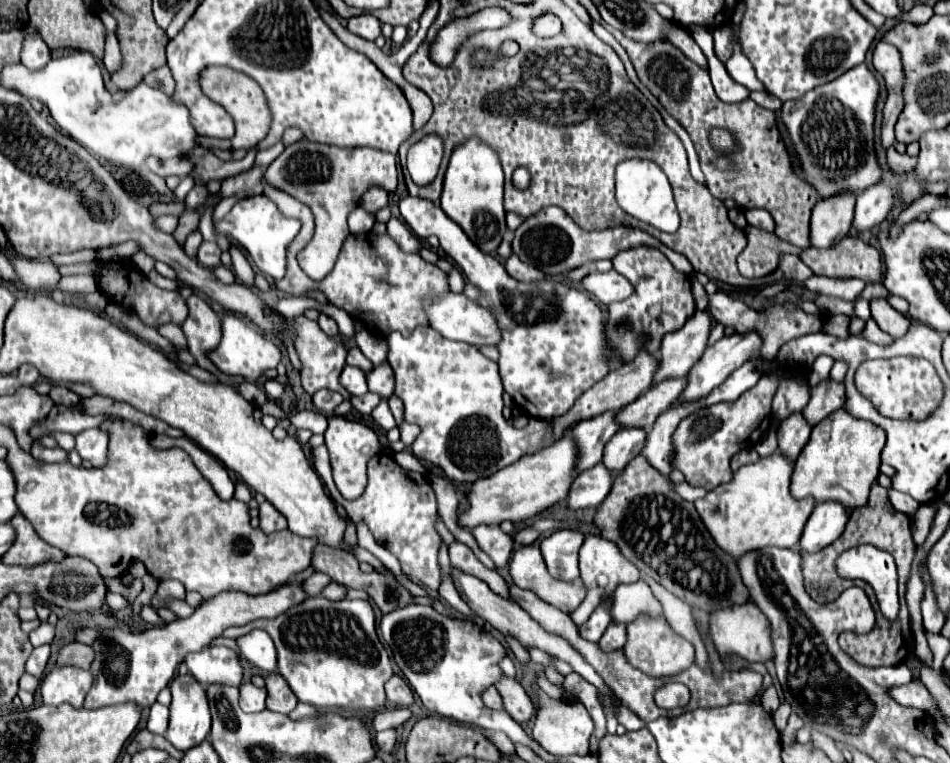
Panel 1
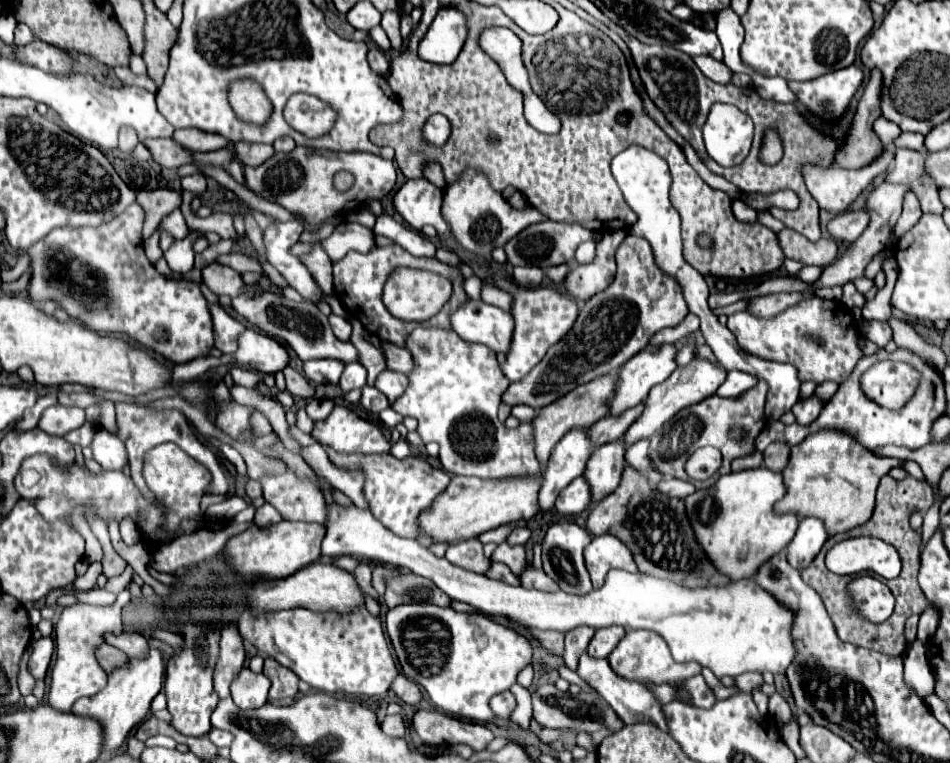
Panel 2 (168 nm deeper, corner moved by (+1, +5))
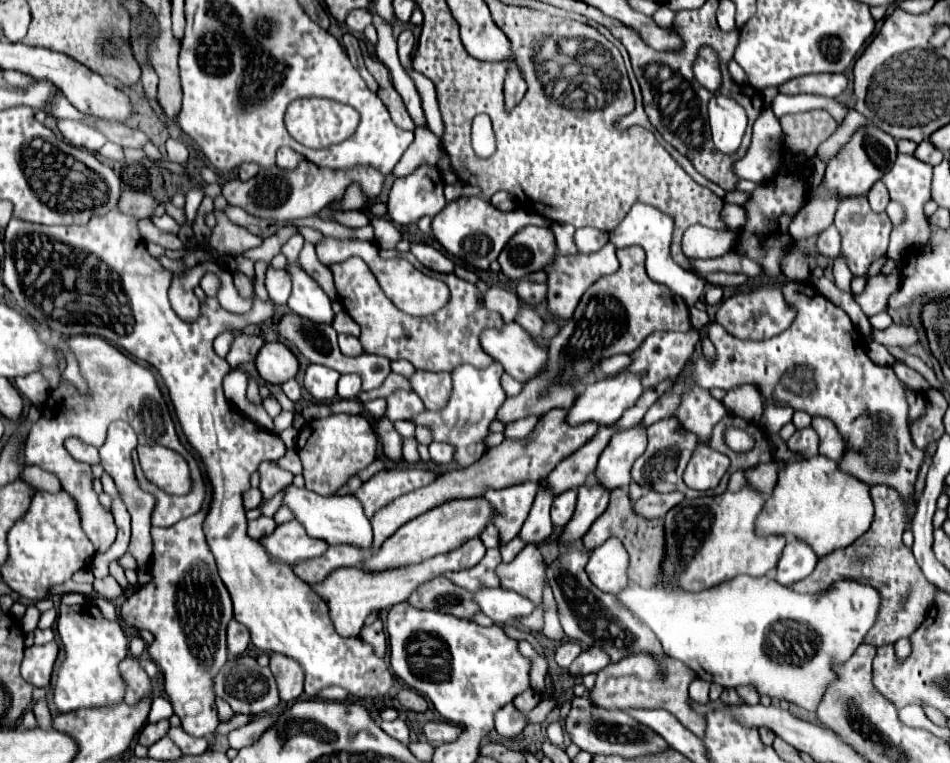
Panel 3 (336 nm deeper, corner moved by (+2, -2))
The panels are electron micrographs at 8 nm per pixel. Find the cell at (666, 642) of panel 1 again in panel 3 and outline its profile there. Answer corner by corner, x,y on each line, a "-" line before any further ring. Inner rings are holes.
633,655
615,665
611,663
609,667
605,667
597,673
597,681
595,681
593,689
589,691
589,701
593,701
593,705
597,705
597,707
619,709
619,711
665,709
671,715
675,715
685,727
689,727
697,737
705,737
705,727
707,727
705,717
699,717
685,703
689,699
687,687
693,679
695,679
695,673
677,659
667,657
663,667
659,667
649,655

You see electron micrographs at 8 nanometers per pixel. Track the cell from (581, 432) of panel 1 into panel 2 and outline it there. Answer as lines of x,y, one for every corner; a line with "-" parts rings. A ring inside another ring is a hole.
572,428
554,448
550,462
544,466
544,480
540,490
542,510
554,506
556,496
566,488
574,478
582,476
586,462
592,456
592,440
588,428

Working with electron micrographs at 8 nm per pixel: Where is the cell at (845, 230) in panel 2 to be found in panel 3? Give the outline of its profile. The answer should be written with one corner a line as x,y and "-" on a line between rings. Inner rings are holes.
829,227
827,231
823,231
815,243
817,251
829,259
835,259
841,253
841,235
837,233
835,227

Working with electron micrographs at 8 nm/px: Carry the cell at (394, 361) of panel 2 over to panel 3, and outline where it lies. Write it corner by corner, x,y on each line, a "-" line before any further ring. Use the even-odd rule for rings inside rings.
417,371
411,377
411,385
427,409
443,409
449,401
451,389
453,389
451,373

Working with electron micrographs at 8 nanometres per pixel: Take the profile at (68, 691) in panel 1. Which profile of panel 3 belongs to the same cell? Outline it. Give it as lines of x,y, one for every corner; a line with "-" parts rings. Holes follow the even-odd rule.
93,603
85,605
61,605
59,609
59,619
57,619
57,631
61,635
63,647
65,647
65,661
59,669
57,675
57,685
55,685
55,705
61,713
67,711
77,711
81,707
105,707
105,705
115,705
123,701
125,695
125,679
119,673
119,663
129,651
129,641
119,625
119,621
107,621
101,611

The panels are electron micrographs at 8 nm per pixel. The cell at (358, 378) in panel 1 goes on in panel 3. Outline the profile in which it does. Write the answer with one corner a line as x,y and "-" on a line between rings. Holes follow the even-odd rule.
341,375
337,383
337,395
341,399
355,399
361,391
361,377
357,375

